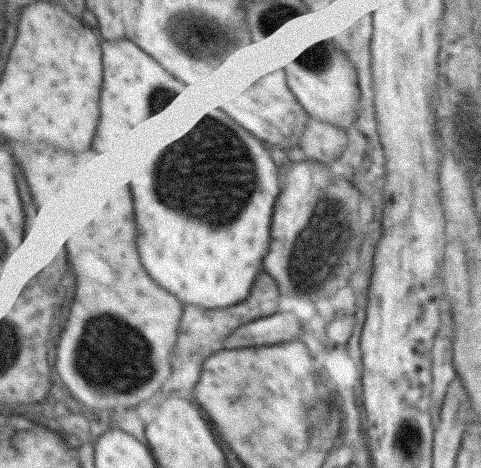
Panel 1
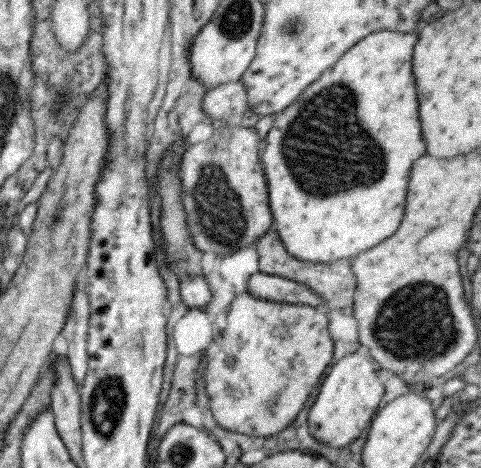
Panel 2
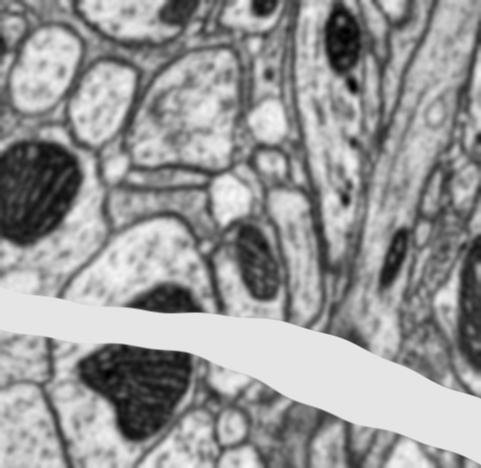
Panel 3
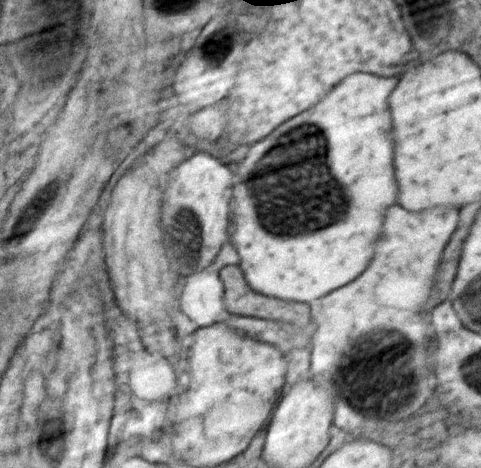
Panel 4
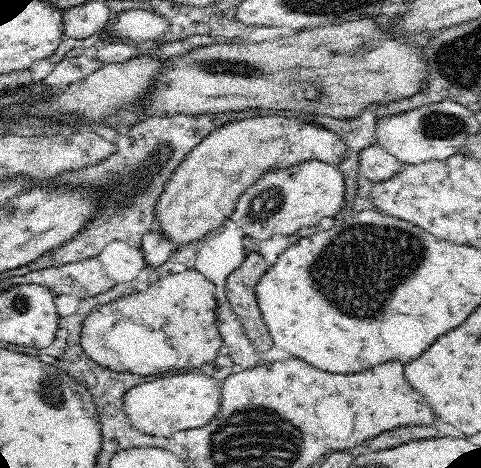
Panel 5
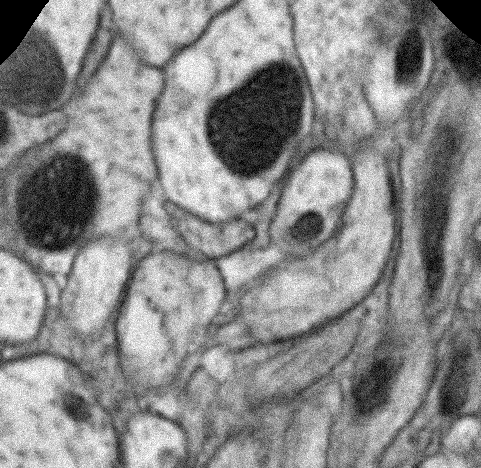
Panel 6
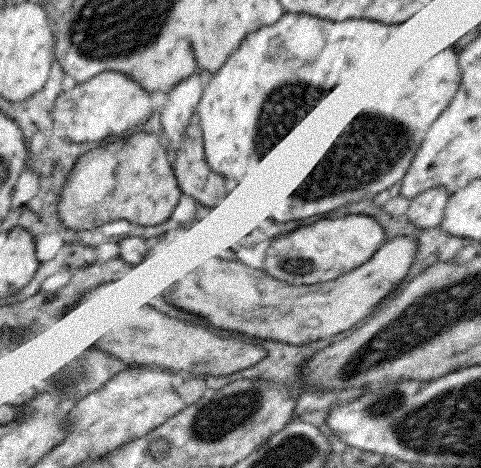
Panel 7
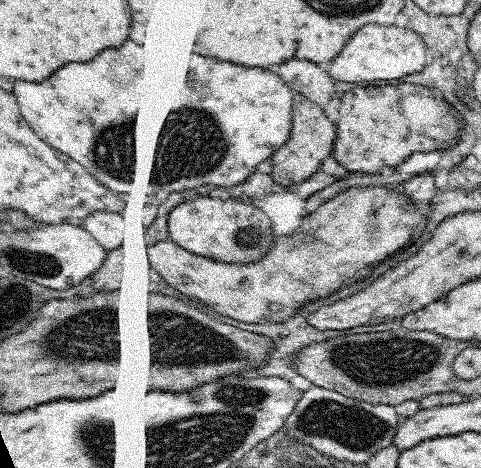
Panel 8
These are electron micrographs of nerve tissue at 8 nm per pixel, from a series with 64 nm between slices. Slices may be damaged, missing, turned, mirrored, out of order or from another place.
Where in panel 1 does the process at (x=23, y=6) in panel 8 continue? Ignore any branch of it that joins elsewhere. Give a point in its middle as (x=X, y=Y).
(x=54, y=88)

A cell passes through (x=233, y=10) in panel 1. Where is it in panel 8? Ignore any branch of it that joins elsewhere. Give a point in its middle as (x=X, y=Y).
(x=16, y=169)

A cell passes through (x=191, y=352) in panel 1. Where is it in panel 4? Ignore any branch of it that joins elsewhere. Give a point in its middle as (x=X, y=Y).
(x=239, y=299)

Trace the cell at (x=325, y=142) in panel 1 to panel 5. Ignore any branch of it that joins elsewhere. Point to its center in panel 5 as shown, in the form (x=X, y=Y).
(x=378, y=166)

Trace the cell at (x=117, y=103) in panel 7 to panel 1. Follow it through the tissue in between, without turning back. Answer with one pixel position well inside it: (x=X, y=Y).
(x=177, y=438)

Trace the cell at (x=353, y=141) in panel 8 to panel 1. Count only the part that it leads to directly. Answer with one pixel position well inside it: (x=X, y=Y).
(x=284, y=420)

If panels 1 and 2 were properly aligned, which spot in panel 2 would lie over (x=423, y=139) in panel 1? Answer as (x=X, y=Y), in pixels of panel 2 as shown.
(x=115, y=102)

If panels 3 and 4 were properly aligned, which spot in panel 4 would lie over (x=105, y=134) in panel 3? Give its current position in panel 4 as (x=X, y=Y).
(x=299, y=399)

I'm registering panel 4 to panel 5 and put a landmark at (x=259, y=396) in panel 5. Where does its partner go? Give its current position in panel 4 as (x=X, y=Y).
(x=343, y=344)

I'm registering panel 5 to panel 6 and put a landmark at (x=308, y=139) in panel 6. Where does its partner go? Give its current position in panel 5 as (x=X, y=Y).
(x=357, y=215)

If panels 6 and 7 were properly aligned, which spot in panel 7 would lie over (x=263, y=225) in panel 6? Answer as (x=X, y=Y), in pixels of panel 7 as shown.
(x=260, y=234)

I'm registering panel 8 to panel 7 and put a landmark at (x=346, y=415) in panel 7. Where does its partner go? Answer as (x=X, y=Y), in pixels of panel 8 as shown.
(x=271, y=398)

